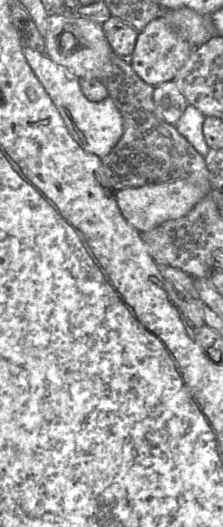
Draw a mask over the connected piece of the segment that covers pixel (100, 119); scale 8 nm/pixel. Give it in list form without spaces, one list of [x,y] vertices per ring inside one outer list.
[[[27,46],[23,47],[23,53],[57,108],[72,138],[84,151],[100,159],[107,156],[124,133],[122,115],[111,97],[108,96],[99,102],[89,101],[81,90],[80,78],[69,72],[66,67],[55,63],[46,53]]]

